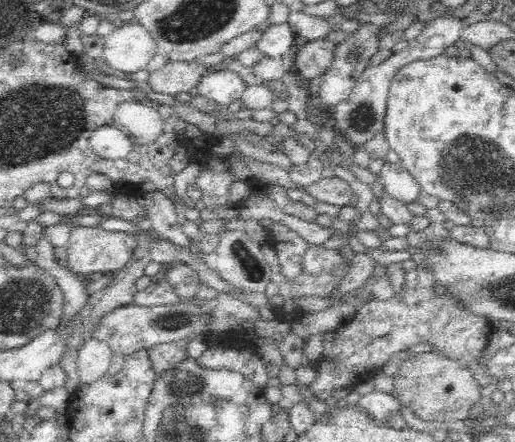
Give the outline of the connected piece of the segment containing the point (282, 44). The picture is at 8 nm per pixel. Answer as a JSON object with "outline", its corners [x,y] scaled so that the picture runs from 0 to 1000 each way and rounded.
{"outline":[[[561,52],[524,54],[509,72],[509,84],[503,88],[497,106],[511,124],[511,131],[548,133],[550,127],[571,120],[571,88],[571,75]]]}

